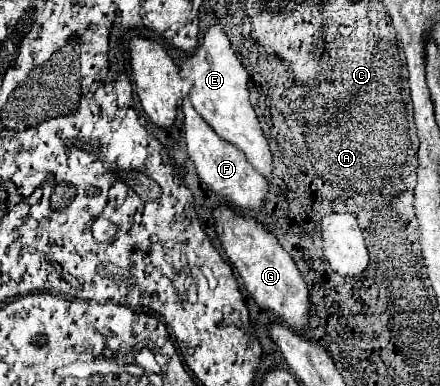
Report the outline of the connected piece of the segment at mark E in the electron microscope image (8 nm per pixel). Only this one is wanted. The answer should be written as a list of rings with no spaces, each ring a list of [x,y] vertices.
[[[211,26],[211,28],[205,32],[205,38],[203,38],[201,44],[197,46],[195,54],[189,56],[189,58],[185,58],[179,68],[181,68],[181,76],[187,78],[187,80],[193,84],[189,98],[191,98],[193,108],[201,114],[201,118],[203,118],[223,140],[227,140],[227,142],[231,142],[233,146],[237,146],[239,150],[243,150],[243,154],[247,156],[249,164],[251,164],[263,178],[271,180],[271,174],[273,174],[273,152],[271,152],[271,148],[269,148],[269,140],[265,138],[265,134],[263,134],[263,130],[261,130],[261,126],[259,126],[257,112],[255,112],[255,108],[253,108],[251,102],[249,102],[249,90],[247,90],[249,74],[247,74],[247,70],[243,68],[243,64],[237,60],[237,56],[235,56],[235,52],[233,52],[233,48],[231,48],[231,44],[229,44],[225,32],[223,32],[219,26]]]

